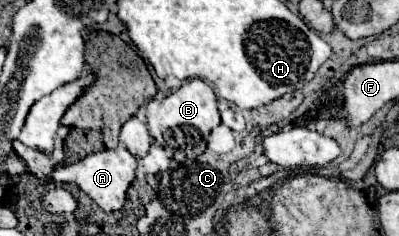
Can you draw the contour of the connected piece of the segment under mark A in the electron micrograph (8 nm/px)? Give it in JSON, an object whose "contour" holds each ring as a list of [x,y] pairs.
{"contour":[[[114,148],[114,150],[102,150],[96,154],[86,156],[82,162],[70,164],[62,168],[66,172],[66,182],[82,188],[104,212],[116,212],[122,210],[126,202],[126,192],[136,178],[136,158],[126,148]]]}

